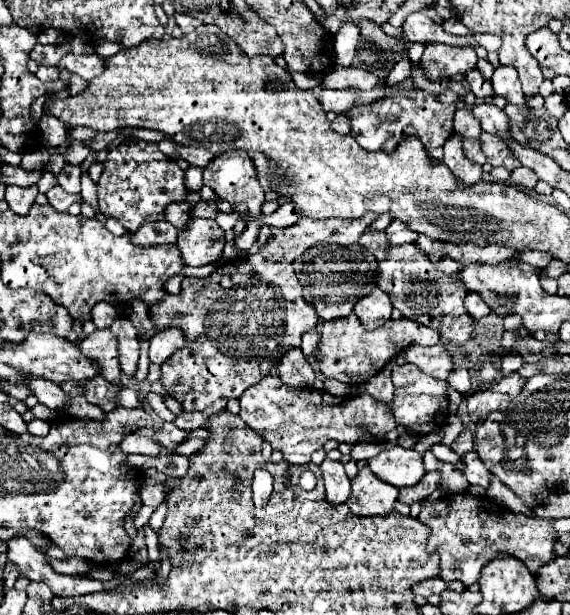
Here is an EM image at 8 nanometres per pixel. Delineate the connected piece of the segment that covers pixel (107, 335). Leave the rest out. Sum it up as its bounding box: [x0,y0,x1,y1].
[79,330,121,386]

